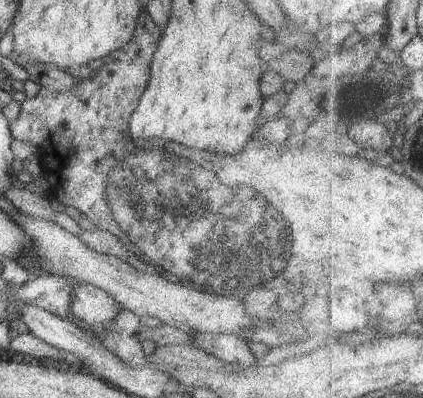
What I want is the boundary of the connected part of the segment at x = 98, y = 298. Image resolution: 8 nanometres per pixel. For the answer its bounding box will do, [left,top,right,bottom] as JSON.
[71,281,124,331]

